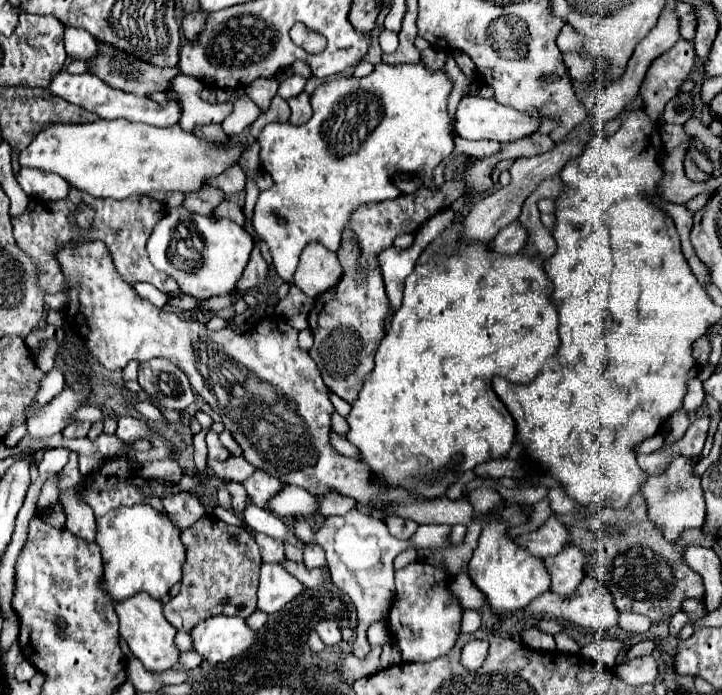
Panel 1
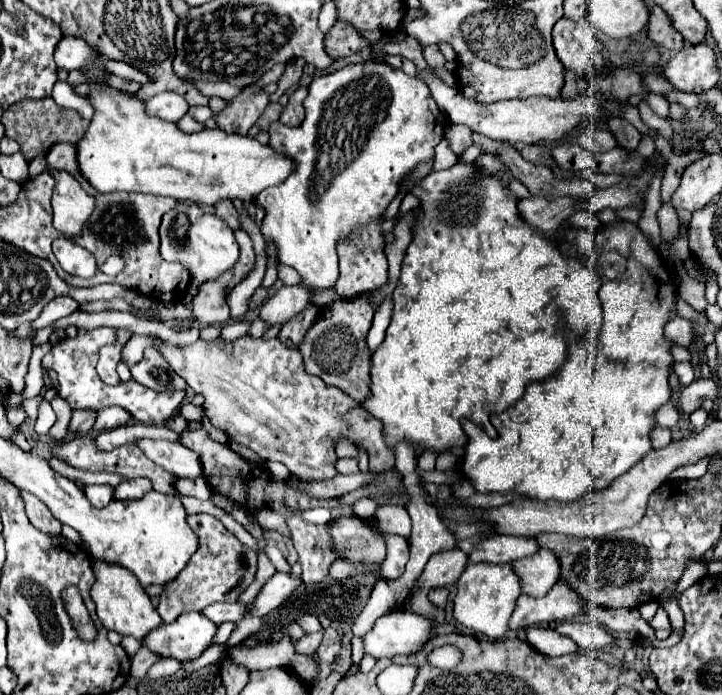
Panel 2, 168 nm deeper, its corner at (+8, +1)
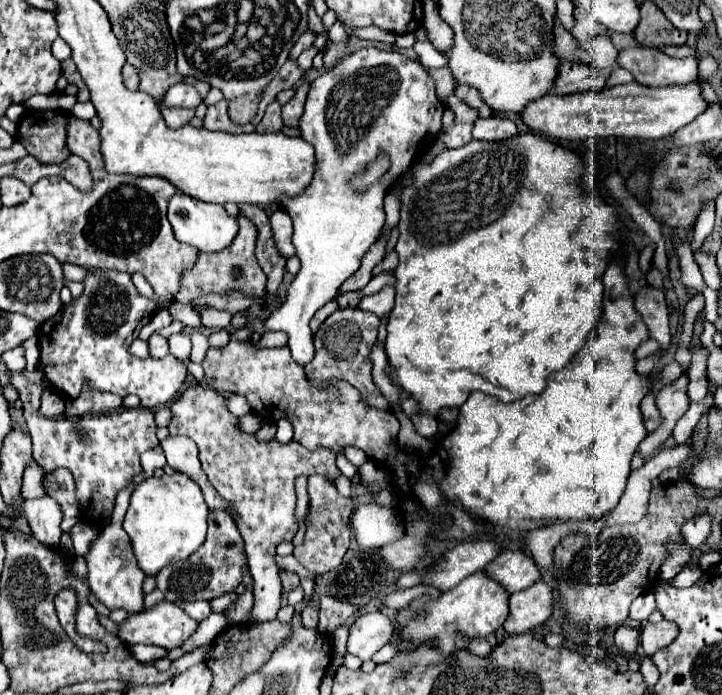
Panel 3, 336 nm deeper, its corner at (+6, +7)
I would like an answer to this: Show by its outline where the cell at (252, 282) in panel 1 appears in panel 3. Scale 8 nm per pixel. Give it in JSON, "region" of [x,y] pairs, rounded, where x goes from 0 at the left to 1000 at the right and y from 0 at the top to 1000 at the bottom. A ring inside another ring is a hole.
{"region":[[[328,312],[328,315],[331,315],[331,338],[325,341],[325,350],[320,350],[320,355],[314,355],[314,361],[303,361],[298,367],[276,364],[276,376],[253,399],[253,413],[248,419],[248,427],[242,427],[245,433],[262,436],[270,427],[270,419],[312,422],[314,416],[350,416],[350,413],[359,413],[367,404],[367,393],[361,390],[361,384],[356,381],[356,373],[353,373],[356,329],[342,312]],[[325,387],[331,387],[331,396],[323,393]]]}

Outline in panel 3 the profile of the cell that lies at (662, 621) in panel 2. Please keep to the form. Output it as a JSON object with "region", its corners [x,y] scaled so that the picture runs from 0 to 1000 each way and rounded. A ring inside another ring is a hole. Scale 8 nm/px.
{"region":[[[899,850],[896,856],[888,856],[885,862],[880,862],[880,868],[874,868],[874,882],[871,882],[871,888],[874,888],[877,894],[893,896],[893,894],[899,891],[899,885],[907,882],[907,879],[910,879],[910,868],[907,868],[904,853]]]}

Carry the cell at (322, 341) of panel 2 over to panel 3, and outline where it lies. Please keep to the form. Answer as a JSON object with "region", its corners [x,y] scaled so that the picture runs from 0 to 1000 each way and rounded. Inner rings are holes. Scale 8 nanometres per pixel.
{"region":[[[481,442],[481,445],[467,445],[461,453],[456,453],[434,482],[436,494],[436,514],[422,525],[425,540],[436,554],[445,554],[447,548],[456,545],[475,545],[486,551],[489,557],[497,560],[500,571],[506,580],[522,588],[539,588],[536,577],[525,565],[525,560],[517,551],[514,542],[514,519],[511,519],[511,502],[514,494],[522,488],[522,468],[525,456],[511,447],[500,447],[494,442]]]}

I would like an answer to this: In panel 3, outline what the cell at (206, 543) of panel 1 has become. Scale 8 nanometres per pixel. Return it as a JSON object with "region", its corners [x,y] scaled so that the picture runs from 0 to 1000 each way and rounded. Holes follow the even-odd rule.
{"region":[[[289,732],[289,764],[284,781],[259,804],[229,816],[217,827],[217,847],[229,856],[229,865],[292,865],[309,853],[325,850],[337,839],[339,827],[339,781],[331,761],[320,750],[320,741],[306,732]]]}

